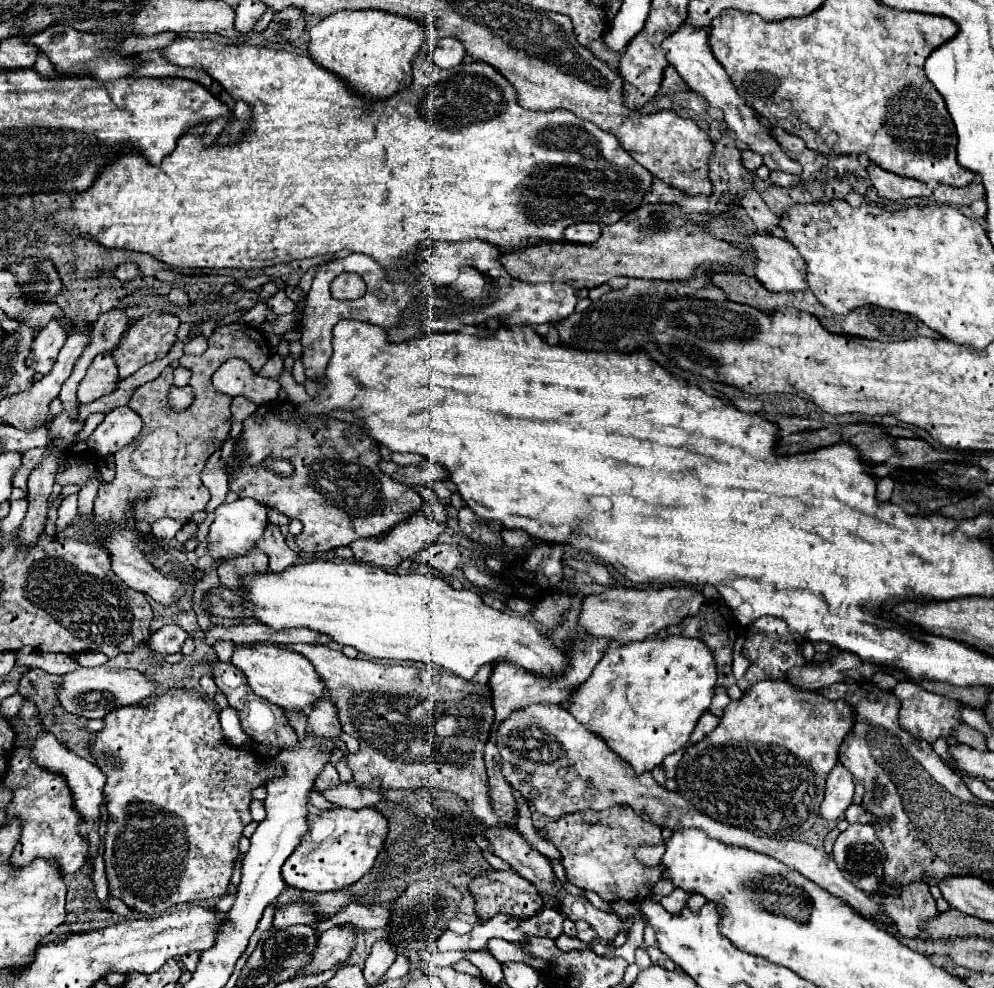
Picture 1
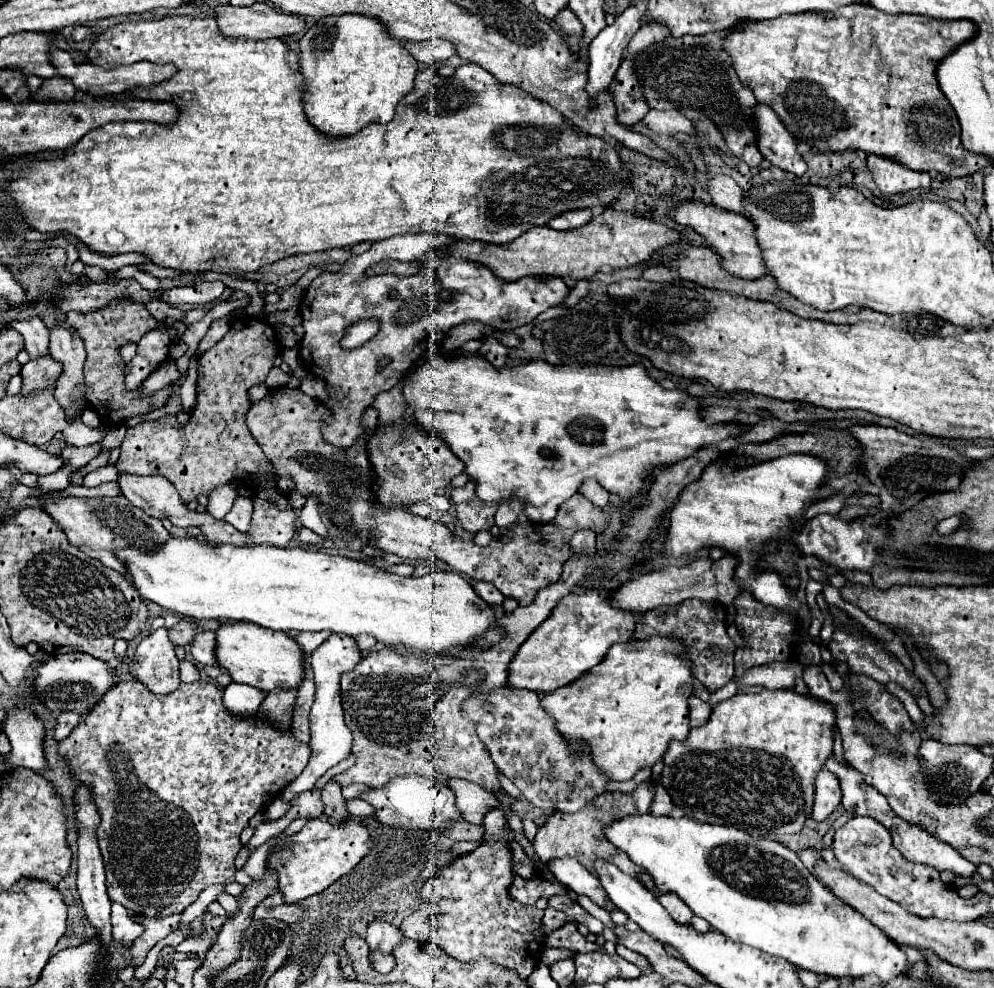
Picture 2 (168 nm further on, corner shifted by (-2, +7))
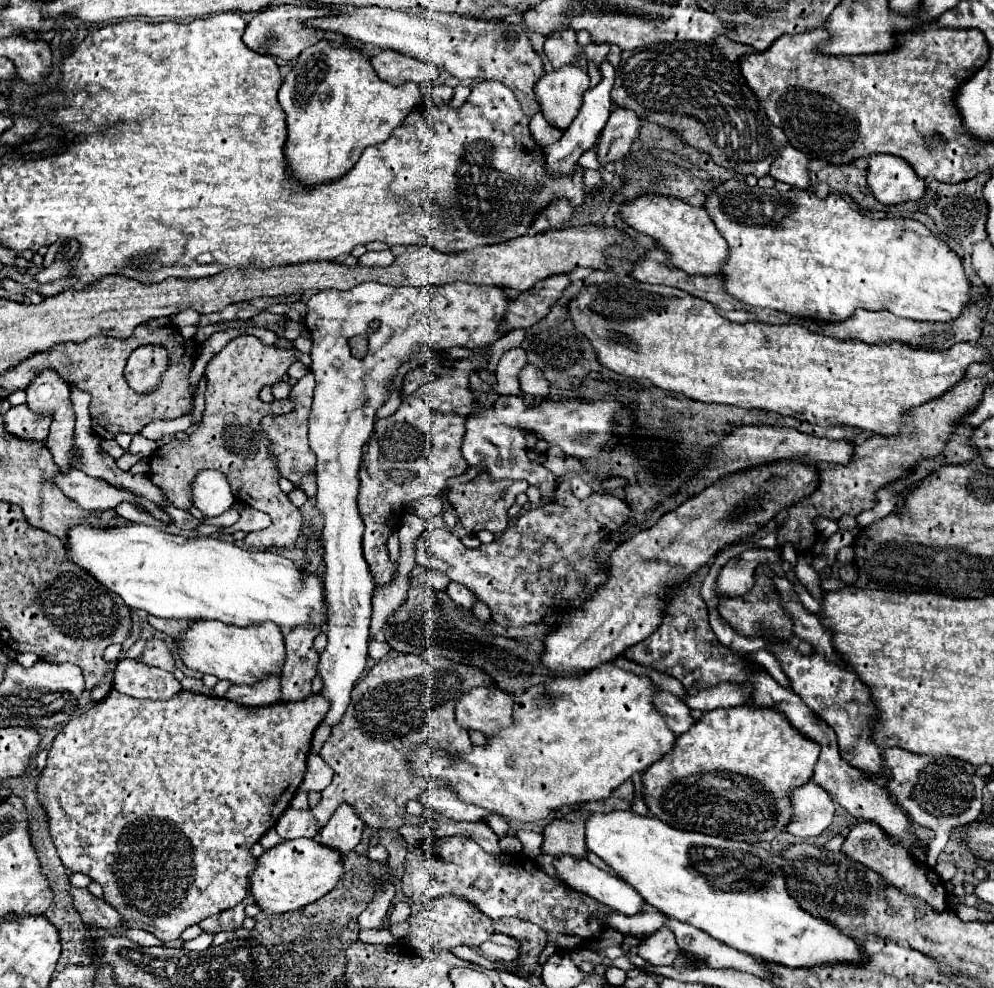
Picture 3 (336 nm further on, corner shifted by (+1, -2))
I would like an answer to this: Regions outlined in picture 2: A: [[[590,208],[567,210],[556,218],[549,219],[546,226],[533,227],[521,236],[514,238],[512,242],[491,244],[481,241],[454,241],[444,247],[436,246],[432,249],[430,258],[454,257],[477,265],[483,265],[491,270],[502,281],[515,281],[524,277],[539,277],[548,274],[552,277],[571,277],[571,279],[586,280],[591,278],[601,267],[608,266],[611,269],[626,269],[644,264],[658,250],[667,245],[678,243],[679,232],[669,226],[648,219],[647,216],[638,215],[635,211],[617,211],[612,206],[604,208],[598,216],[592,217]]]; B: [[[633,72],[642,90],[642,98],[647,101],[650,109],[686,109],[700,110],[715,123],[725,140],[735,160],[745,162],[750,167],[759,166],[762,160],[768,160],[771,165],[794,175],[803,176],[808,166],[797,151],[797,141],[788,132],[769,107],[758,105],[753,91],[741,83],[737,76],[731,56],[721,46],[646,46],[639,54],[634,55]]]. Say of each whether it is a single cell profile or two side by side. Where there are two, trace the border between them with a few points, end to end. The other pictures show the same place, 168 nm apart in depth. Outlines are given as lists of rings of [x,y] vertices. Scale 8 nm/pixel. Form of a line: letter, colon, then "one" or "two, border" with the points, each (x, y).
A: two, border (591, 216), (587, 222), (570, 229), (560, 230), (546, 225)
B: two, border (757, 104), (755, 109), (757, 147), (764, 158)

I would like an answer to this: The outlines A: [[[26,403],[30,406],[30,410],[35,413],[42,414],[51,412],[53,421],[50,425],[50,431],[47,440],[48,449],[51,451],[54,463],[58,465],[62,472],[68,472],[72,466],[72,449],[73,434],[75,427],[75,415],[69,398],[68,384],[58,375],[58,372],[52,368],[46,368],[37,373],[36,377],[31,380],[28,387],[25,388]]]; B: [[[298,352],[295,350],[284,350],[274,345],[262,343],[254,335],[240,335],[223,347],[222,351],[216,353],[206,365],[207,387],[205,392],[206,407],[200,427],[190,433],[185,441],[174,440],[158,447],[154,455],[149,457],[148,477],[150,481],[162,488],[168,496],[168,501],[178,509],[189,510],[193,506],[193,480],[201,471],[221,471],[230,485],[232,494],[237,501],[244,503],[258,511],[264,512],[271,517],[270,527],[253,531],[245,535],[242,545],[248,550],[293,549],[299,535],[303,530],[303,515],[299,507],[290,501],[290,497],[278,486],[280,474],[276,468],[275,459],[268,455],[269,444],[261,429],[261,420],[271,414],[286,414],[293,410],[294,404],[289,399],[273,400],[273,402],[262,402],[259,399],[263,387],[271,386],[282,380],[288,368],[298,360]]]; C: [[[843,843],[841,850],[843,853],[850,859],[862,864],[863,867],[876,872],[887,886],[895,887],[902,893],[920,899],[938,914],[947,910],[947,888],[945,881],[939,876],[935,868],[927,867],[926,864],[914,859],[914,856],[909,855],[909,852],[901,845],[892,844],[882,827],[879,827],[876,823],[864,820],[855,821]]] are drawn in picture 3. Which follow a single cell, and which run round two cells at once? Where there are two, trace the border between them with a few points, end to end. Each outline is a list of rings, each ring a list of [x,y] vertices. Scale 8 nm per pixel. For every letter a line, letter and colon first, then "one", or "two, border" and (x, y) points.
A: one
B: one
C: one

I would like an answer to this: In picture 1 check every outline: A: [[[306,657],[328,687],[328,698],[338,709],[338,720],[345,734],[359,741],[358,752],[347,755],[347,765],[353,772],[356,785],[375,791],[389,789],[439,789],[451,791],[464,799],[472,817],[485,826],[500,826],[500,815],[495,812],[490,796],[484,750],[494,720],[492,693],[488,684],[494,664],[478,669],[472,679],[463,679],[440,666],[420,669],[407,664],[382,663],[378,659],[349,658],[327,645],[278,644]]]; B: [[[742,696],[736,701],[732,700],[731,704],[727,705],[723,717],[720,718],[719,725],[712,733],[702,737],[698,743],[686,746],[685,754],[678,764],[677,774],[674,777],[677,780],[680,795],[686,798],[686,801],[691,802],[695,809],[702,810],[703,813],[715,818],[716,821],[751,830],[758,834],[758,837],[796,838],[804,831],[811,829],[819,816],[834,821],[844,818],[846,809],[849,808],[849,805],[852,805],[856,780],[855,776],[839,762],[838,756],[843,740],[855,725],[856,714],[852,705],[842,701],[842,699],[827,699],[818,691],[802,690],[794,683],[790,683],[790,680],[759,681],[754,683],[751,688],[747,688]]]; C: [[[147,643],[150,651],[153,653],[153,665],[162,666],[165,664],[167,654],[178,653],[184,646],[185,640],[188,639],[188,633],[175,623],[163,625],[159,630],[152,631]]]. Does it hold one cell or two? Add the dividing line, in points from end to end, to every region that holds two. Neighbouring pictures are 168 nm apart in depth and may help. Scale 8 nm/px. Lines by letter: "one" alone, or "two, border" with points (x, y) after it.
A: one
B: two, border (838, 761), (825, 779), (824, 796), (819, 808), (820, 815)
C: one

